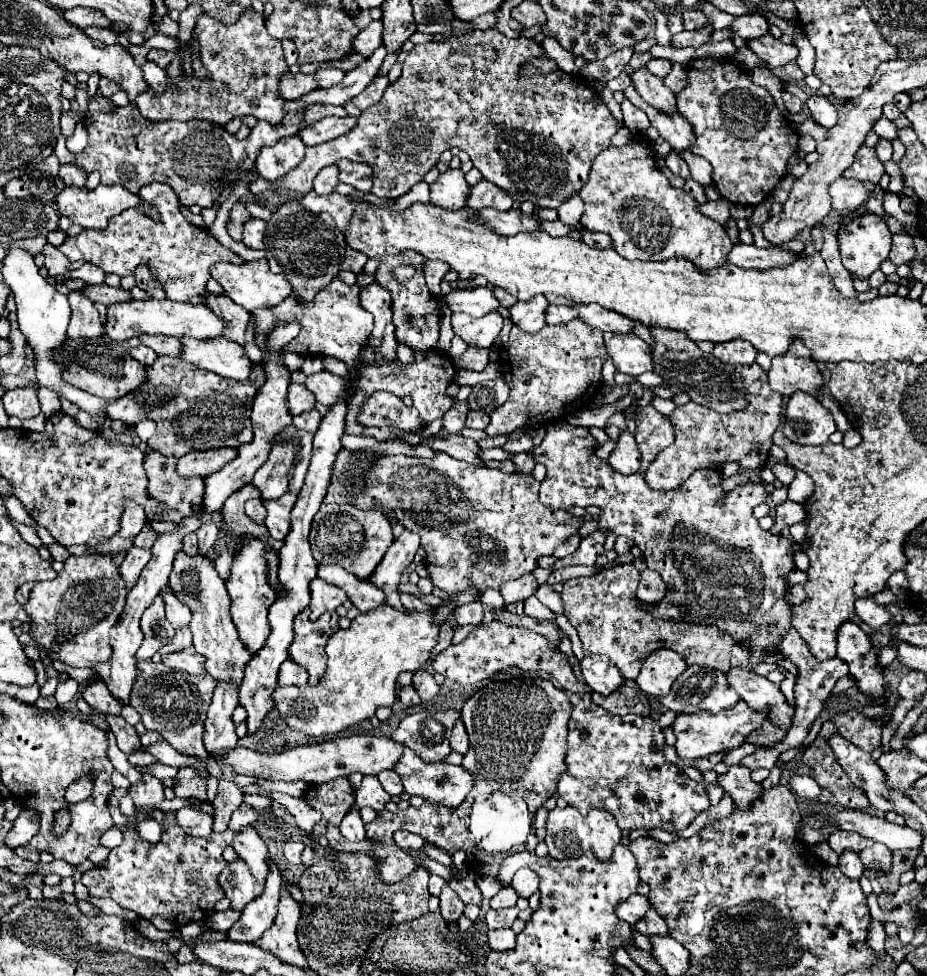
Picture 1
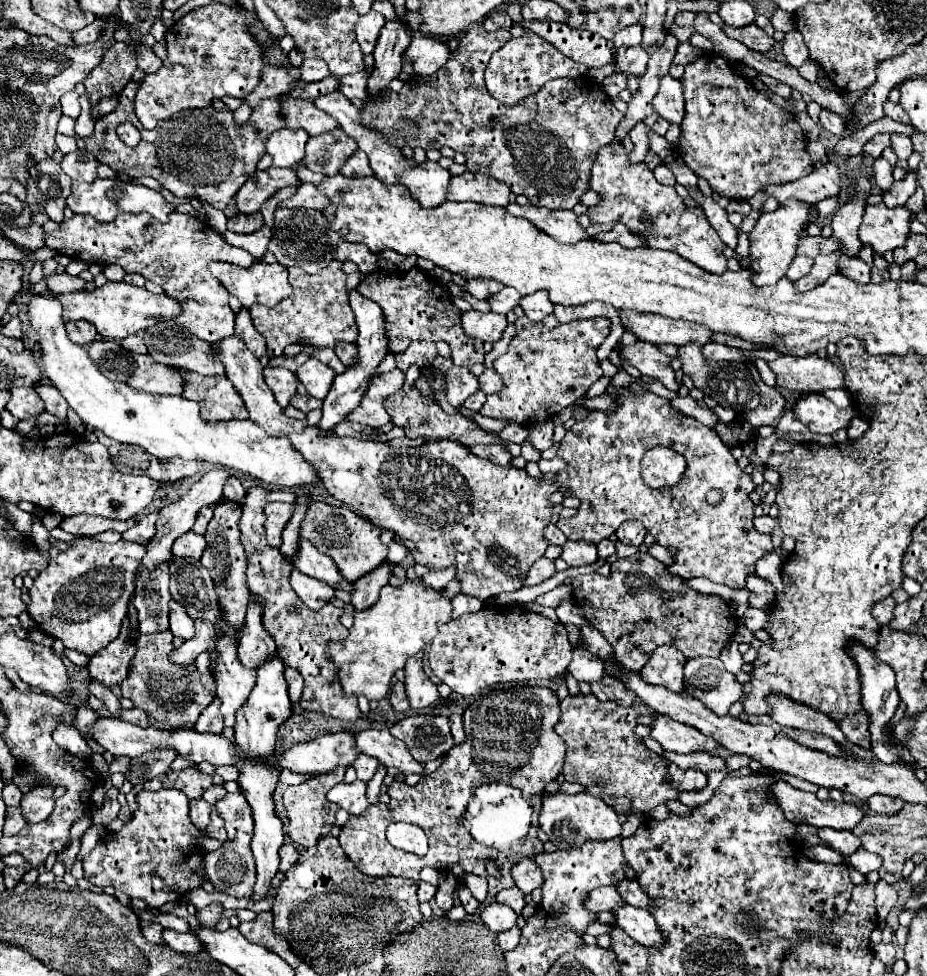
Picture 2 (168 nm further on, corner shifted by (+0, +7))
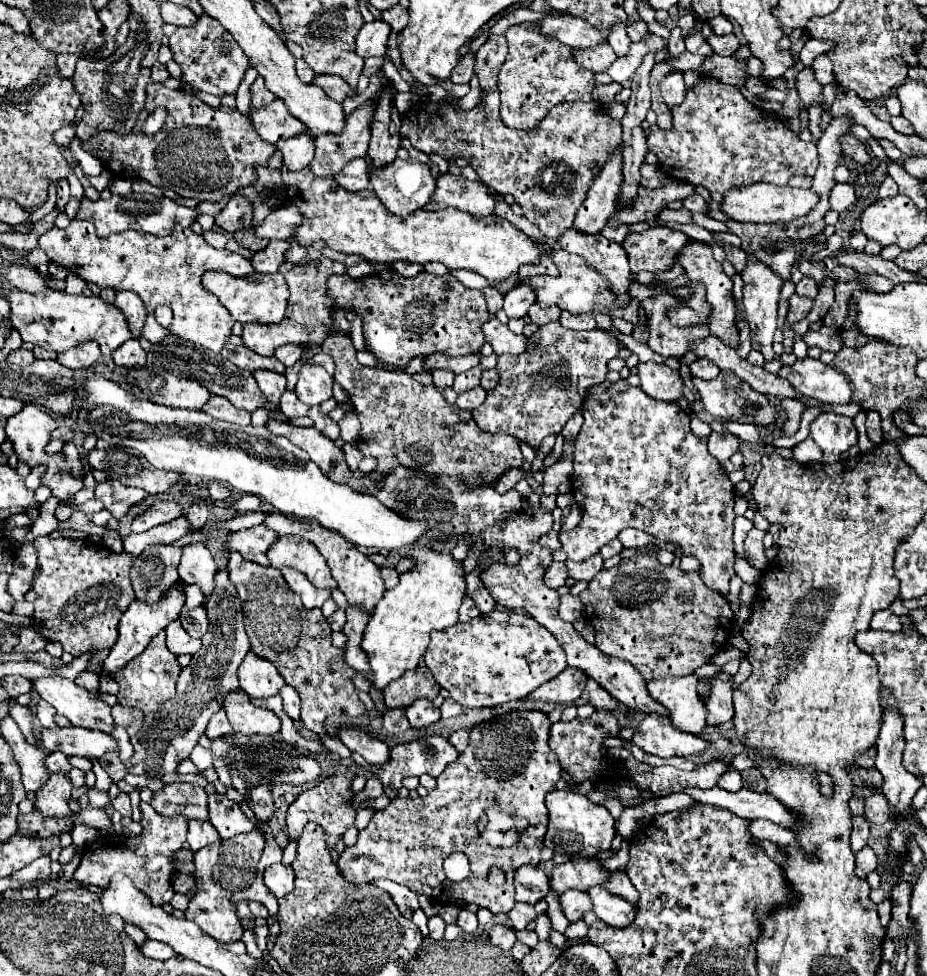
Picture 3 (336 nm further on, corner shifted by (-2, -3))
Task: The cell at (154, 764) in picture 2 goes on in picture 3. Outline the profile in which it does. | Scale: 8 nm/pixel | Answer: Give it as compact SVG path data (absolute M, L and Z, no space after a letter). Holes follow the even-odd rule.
M222 566L216 576L214 594L206 602L208 610L208 632L202 636L202 648L192 656L190 664L182 668L176 696L166 700L160 710L144 714L142 728L136 736L130 738L134 746L132 764L128 768L130 774L142 774L148 778L162 778L162 774L176 772L180 760L188 758L192 748L198 744L198 738L204 734L212 714L222 708L224 698L230 692L238 692L238 666L242 664L246 652L250 650L250 640L244 632L244 616L242 616L242 600L238 598L234 584L230 582L226 568Z

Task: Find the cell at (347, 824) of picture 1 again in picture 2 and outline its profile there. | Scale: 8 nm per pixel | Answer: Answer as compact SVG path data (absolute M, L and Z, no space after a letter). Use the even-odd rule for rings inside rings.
M354 780L352 784L346 784L346 782L336 784L328 792L328 800L334 800L336 804L340 804L340 808L350 812L352 816L360 816L368 808L368 800L364 794L366 794L366 784L360 780Z

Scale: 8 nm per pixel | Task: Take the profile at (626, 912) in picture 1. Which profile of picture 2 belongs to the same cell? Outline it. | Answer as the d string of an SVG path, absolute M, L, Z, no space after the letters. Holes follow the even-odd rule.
M604 886L592 892L588 898L588 906L592 906L592 912L604 912L604 910L616 910L622 908L626 902L620 896L620 892L614 886Z

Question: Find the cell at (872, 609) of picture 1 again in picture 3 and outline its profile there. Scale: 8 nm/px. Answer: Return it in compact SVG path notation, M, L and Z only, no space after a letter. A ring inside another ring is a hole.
M886 608L886 610L878 610L872 616L870 628L886 630L886 632L898 632L898 630L902 630L902 624L900 624L900 618L890 608Z

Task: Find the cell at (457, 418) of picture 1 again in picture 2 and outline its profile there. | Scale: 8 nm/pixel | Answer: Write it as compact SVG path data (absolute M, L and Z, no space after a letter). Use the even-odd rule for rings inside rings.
M452 366L452 368L446 372L446 378L448 378L446 396L448 396L448 402L450 402L452 406L456 406L456 408L462 406L464 400L478 390L478 380L476 380L476 376L470 374L468 368Z

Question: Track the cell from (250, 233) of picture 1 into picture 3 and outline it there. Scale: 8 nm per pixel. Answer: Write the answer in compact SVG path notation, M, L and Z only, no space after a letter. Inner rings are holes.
M270 240L270 244L262 252L254 254L254 258L252 258L254 270L264 272L264 274L278 272L280 264L286 262L288 250L290 250L290 240Z

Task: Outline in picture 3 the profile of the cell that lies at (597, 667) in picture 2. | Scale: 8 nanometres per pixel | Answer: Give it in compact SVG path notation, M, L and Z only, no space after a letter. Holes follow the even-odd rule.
M566 668L558 678L552 678L550 682L544 682L534 692L530 692L524 700L544 700L544 702L560 702L560 704L574 704L580 694L582 686L586 686L586 676L580 670Z

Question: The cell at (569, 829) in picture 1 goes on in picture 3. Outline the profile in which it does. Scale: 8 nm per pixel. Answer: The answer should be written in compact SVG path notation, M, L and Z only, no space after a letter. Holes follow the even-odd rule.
M552 790L550 794L546 794L546 806L550 812L550 822L544 836L544 846L554 854L568 858L590 858L596 852L604 852L610 848L614 840L614 818L604 806L592 804L584 794L576 794L570 790Z

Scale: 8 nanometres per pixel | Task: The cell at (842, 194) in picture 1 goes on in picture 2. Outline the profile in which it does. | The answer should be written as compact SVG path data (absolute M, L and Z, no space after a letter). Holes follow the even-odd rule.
M828 160L828 164L820 166L818 170L812 170L808 176L788 182L788 184L778 184L772 188L764 188L768 196L774 196L778 204L782 204L788 198L804 200L808 204L816 204L824 198L834 198L840 194L841 188L840 167L836 162Z

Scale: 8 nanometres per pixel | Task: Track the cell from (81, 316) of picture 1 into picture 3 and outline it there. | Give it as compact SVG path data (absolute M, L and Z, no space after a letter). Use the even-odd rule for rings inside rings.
M90 340L90 342L84 342L80 346L74 346L62 354L58 354L58 362L66 368L72 368L72 370L86 370L90 366L96 364L96 360L100 358L100 348L98 348L98 342Z

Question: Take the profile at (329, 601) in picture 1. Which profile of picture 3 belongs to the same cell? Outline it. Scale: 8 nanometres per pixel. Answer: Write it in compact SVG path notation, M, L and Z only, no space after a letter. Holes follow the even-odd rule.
M282 568L282 576L288 582L288 586L300 596L304 608L320 608L324 604L324 600L330 598L330 590L324 588L316 588L302 572L294 570L294 568Z

